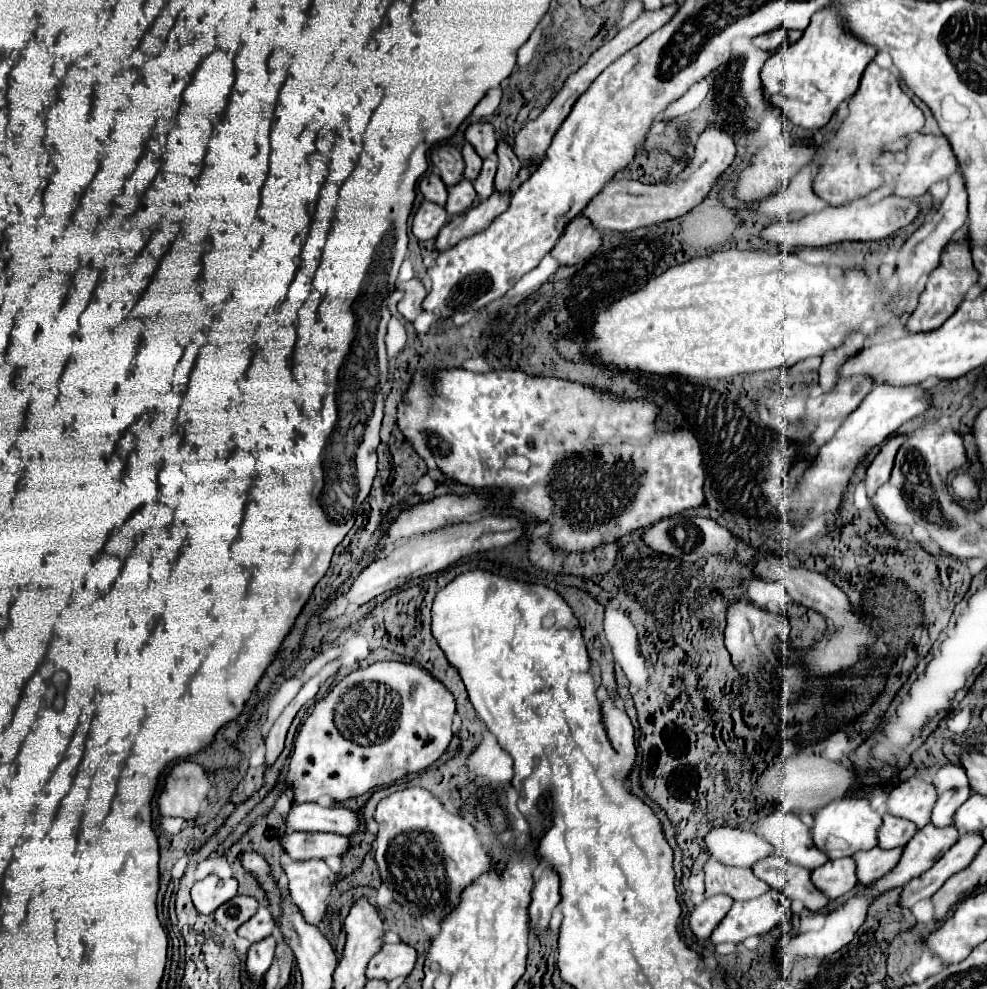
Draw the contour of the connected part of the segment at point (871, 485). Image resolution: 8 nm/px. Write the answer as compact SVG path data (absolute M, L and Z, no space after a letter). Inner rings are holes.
M901 436L887 440L881 446L881 450L877 452L877 456L873 458L873 462L869 464L867 478L865 478L865 488L867 488L867 496L869 498L873 498L877 488L883 486L889 480L889 474L891 474L891 468L893 468L893 458L895 458L901 442L903 442Z

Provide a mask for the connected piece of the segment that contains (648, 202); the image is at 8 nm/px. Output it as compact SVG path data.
M709 126L695 144L695 154L683 172L677 172L667 182L659 184L641 184L637 180L627 178L613 178L583 210L583 214L593 222L599 230L617 230L629 232L641 226L653 226L665 220L681 218L695 206L699 206L721 178L721 174L731 166L735 158L735 144L729 134L725 134L719 126Z

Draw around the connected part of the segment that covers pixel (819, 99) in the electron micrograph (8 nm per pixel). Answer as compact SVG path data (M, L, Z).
M825 8L811 18L811 24L795 44L785 44L787 30L777 28L775 32L761 34L753 40L759 50L775 52L761 68L761 88L763 98L785 112L791 124L805 130L823 128L841 102L849 100L857 88L865 66L873 60L877 50L853 36L843 32L839 16Z

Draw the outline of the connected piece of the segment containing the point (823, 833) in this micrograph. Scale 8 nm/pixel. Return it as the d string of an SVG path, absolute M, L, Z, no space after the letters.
M839 798L819 808L813 814L811 836L815 848L819 848L823 854L827 854L833 860L843 856L853 856L859 850L869 850L877 846L879 826L881 826L881 816L869 806L865 798Z

